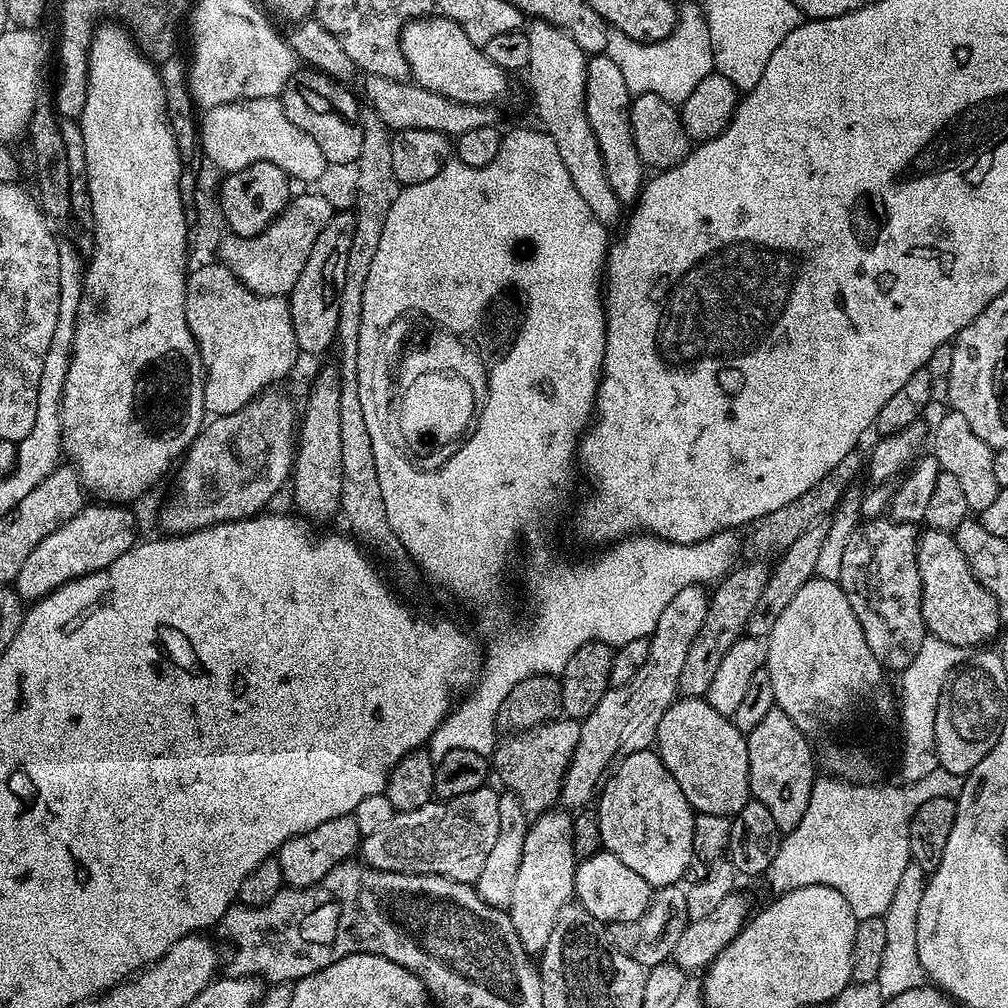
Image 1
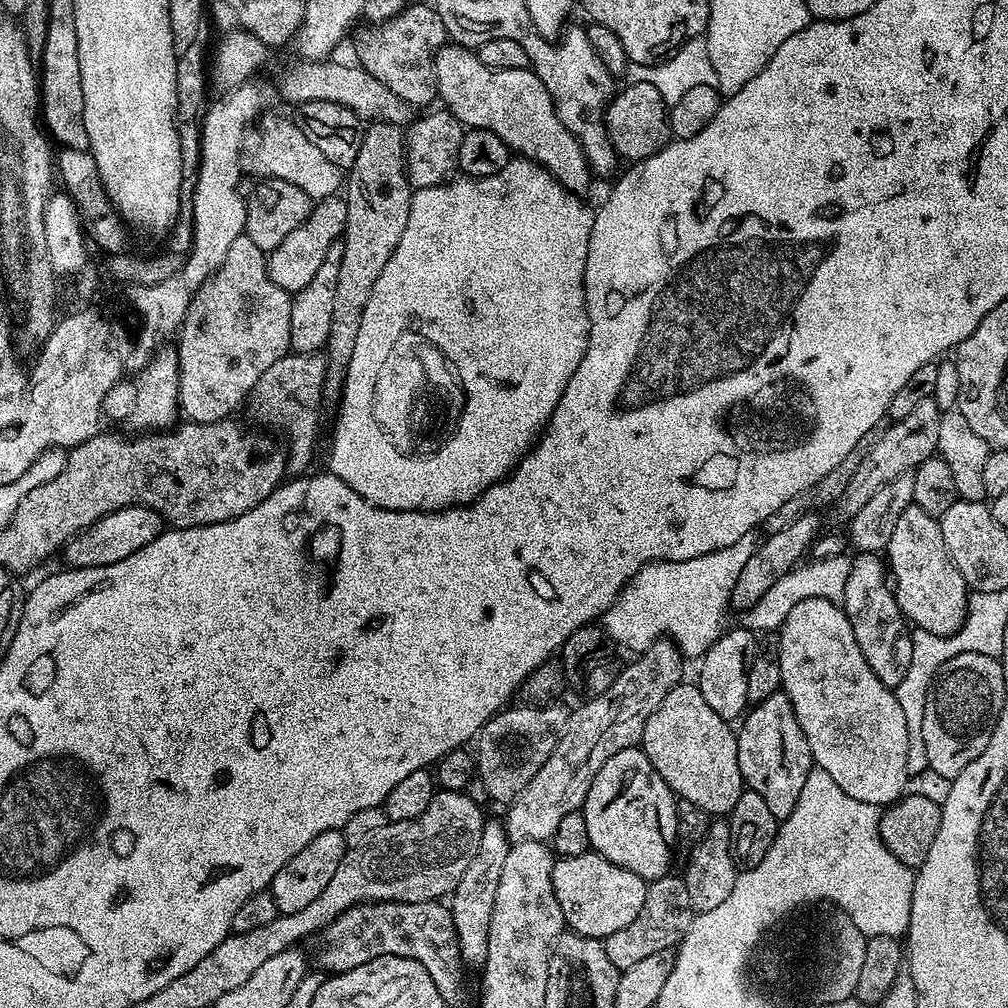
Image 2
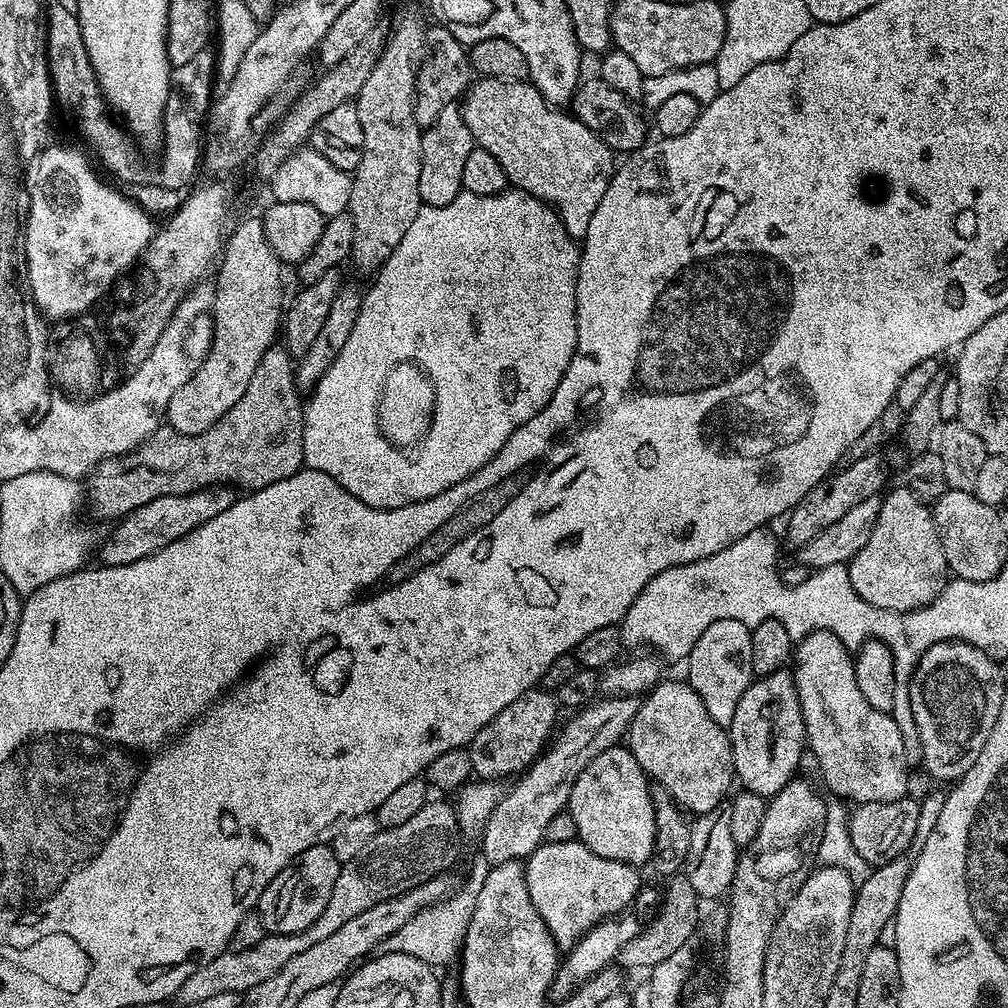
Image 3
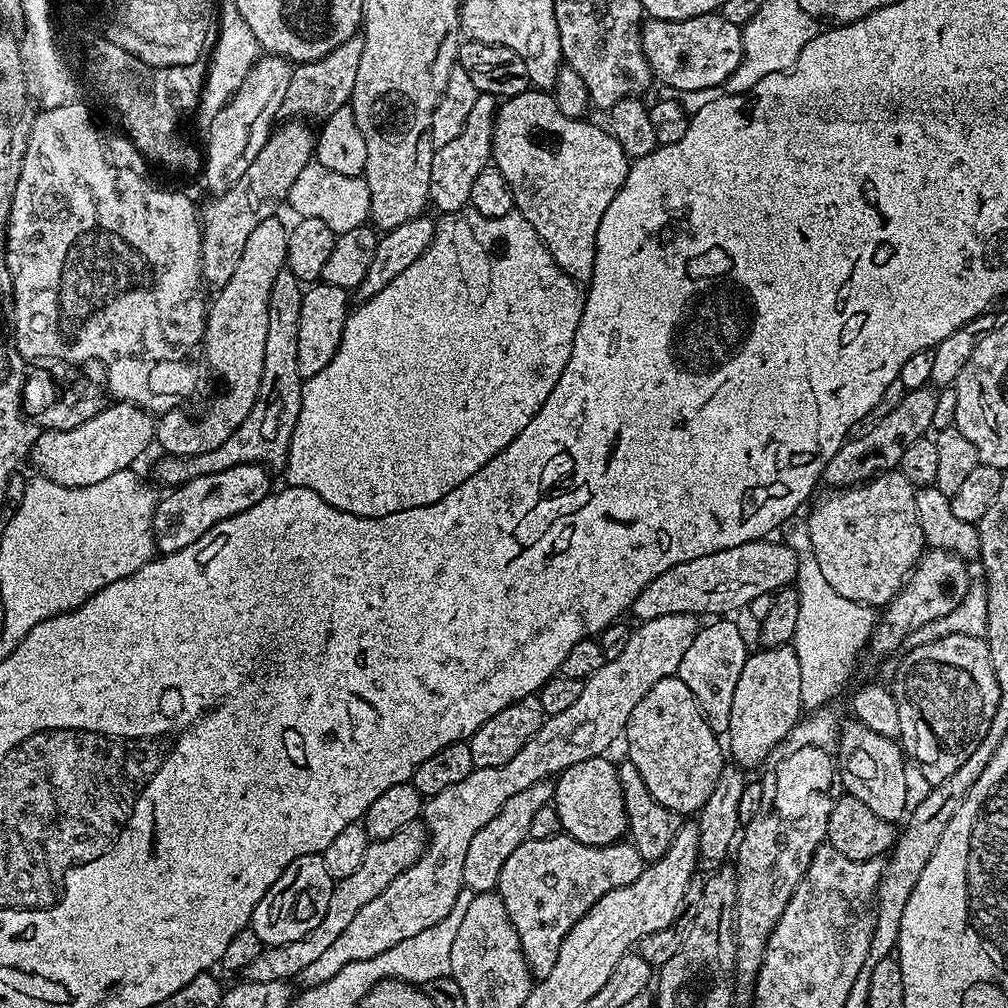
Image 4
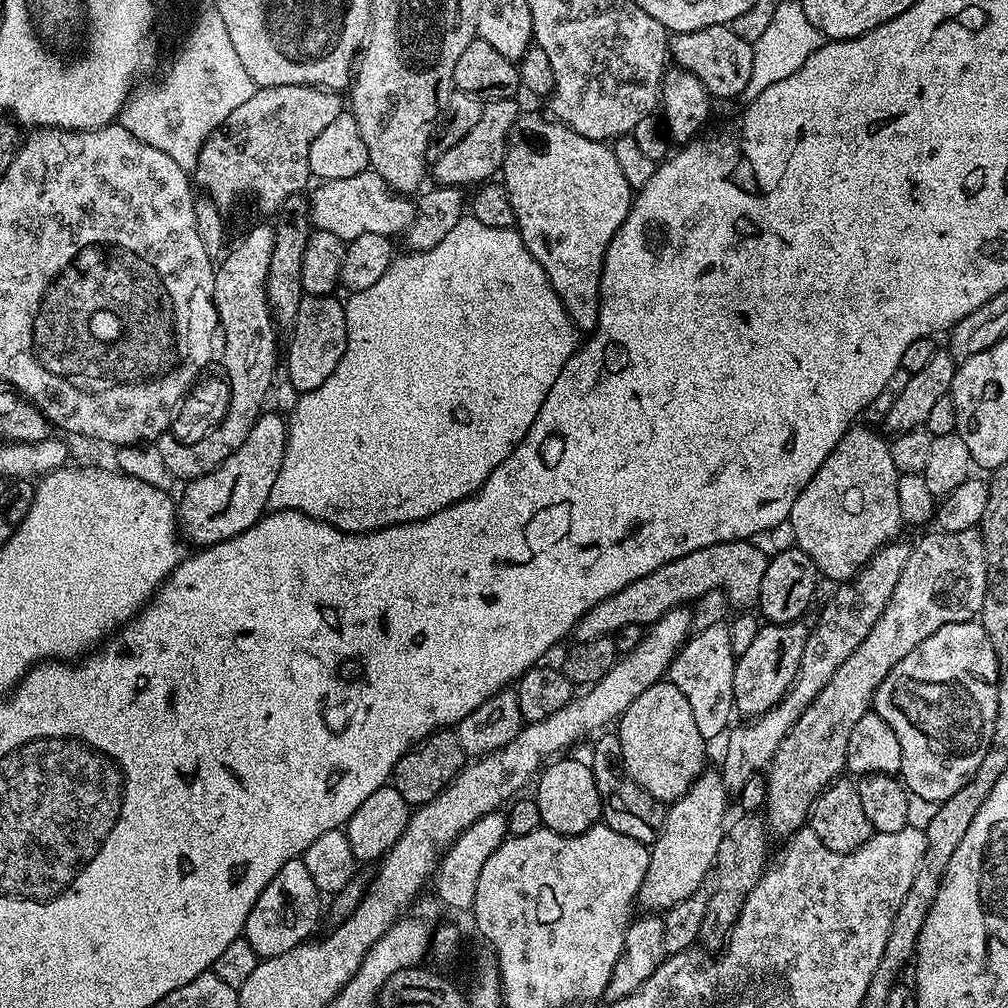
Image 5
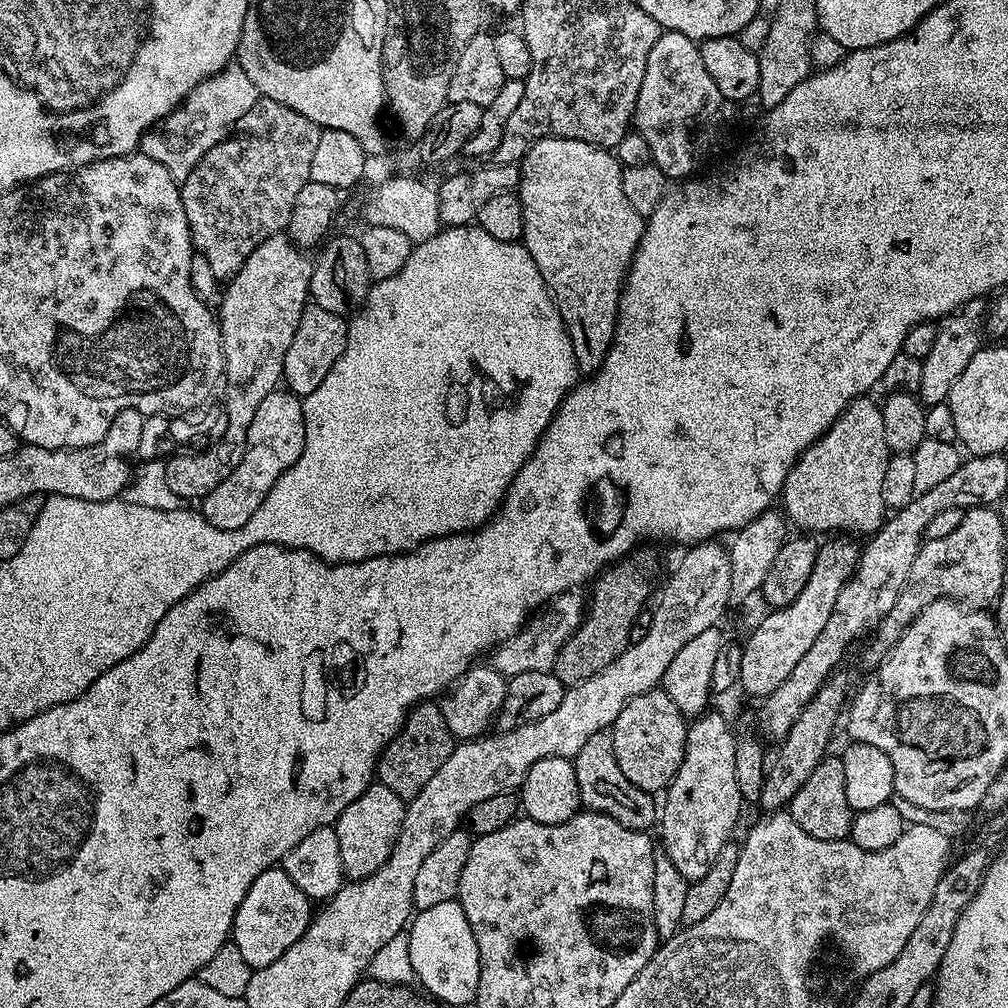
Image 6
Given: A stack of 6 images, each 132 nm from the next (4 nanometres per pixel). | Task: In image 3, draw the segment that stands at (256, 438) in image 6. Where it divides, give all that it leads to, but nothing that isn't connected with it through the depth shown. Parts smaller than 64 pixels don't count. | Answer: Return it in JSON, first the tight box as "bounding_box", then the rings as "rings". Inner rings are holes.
{"bounding_box":[99,486,237,566],"rings":[[[231,486],[203,488],[201,492],[154,498],[154,502],[146,502],[146,506],[138,506],[138,510],[115,521],[116,529],[100,548],[99,563],[104,566],[126,566],[130,562],[138,562],[138,558],[146,558],[162,550],[162,546],[170,546],[170,542],[190,534],[190,530],[194,530],[202,522],[210,522],[214,514],[230,510],[236,499],[237,489]]]}

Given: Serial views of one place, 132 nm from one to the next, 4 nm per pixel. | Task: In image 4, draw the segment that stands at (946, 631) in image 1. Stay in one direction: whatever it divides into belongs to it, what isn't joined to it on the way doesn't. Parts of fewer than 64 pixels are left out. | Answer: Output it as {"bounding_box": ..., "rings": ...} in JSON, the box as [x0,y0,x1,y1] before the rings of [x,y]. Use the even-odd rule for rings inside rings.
{"bounding_box":[808,470,926,606],"rings":[[[898,470],[884,473],[867,484],[844,486],[832,490],[828,497],[808,516],[808,540],[812,543],[810,554],[818,562],[818,570],[826,582],[850,598],[865,606],[886,606],[904,588],[904,581],[912,573],[926,551],[922,526],[918,526],[915,484],[909,482]]]}

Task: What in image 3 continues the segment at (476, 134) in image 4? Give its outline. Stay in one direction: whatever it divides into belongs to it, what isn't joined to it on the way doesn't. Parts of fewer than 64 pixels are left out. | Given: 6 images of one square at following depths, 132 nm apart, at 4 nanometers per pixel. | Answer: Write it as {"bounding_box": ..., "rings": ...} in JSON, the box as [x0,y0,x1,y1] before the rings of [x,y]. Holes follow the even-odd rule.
{"bounding_box":[418,103,474,206],"rings":[[[459,103],[446,106],[429,128],[422,132],[422,175],[418,177],[420,199],[430,206],[450,206],[462,191],[462,169],[474,146],[470,126],[466,126]]]}

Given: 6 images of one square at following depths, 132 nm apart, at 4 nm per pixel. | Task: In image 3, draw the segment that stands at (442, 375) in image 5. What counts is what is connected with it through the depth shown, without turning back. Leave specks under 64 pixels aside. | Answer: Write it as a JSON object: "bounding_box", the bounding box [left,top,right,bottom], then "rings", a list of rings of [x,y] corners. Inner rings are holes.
{"bounding_box":[303,187,580,508],"rings":[[[509,187],[506,192],[499,192],[493,196],[470,194],[461,191],[450,206],[430,206],[424,204],[418,210],[418,218],[410,222],[410,230],[406,230],[402,242],[398,242],[398,250],[386,258],[386,262],[375,273],[373,282],[364,292],[364,301],[358,314],[358,322],[354,322],[354,330],[350,330],[350,338],[338,350],[338,358],[330,362],[330,366],[322,374],[322,378],[311,389],[309,398],[303,405],[304,410],[304,462],[307,467],[322,470],[322,474],[330,474],[354,498],[366,502],[371,508],[401,508],[426,498],[434,498],[434,494],[442,494],[442,490],[450,490],[450,486],[458,486],[470,474],[482,470],[494,454],[506,446],[510,434],[518,430],[534,414],[538,414],[550,402],[554,390],[558,390],[558,382],[562,382],[562,374],[566,374],[566,366],[576,353],[576,279],[580,273],[580,253],[577,241],[564,229],[560,215],[549,204],[543,204],[538,198]],[[400,356],[416,356],[434,374],[436,380],[436,428],[432,428],[432,436],[428,436],[428,444],[423,444],[422,451],[416,456],[397,454],[382,442],[376,440],[378,429],[374,427],[372,404],[378,395],[379,375],[388,372],[387,364],[400,360]]]}

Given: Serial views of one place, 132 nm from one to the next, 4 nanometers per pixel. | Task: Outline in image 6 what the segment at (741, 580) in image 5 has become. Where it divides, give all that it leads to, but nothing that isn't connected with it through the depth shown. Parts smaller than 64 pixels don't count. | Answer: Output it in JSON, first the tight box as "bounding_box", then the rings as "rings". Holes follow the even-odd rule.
{"bounding_box":[490,590,586,678],"rings":[[[576,590],[563,592],[547,601],[519,632],[515,632],[508,640],[501,640],[497,643],[490,653],[491,667],[501,672],[505,678],[531,672],[552,671],[562,646],[566,646],[566,642],[584,621],[586,600],[585,597],[580,597],[580,594]]]}

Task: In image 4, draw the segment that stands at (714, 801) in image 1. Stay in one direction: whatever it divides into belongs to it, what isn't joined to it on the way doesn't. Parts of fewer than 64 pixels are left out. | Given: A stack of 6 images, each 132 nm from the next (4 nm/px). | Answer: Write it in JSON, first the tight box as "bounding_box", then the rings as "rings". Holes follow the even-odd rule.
{"bounding_box":[622,675,726,813],"rings":[[[677,675],[662,678],[662,682],[651,687],[650,692],[638,702],[629,716],[622,740],[623,743],[628,743],[627,759],[632,760],[634,766],[638,766],[638,774],[642,774],[646,790],[650,790],[650,794],[654,794],[654,798],[672,812],[699,813],[718,782],[718,774],[722,774],[726,766],[726,752],[721,741],[720,744],[716,741],[719,740],[717,732],[710,730],[694,694],[690,694],[686,682],[682,682]]]}

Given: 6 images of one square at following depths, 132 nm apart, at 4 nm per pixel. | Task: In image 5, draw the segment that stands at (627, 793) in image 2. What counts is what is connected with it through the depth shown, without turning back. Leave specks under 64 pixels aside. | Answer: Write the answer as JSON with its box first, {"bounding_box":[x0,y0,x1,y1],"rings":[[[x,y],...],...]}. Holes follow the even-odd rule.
{"bounding_box":[534,758,601,836],"rings":[[[564,758],[553,759],[539,773],[534,799],[543,827],[563,836],[577,836],[593,828],[601,819],[598,782],[594,782],[592,769],[585,761],[583,764],[580,760],[560,759]]]}

